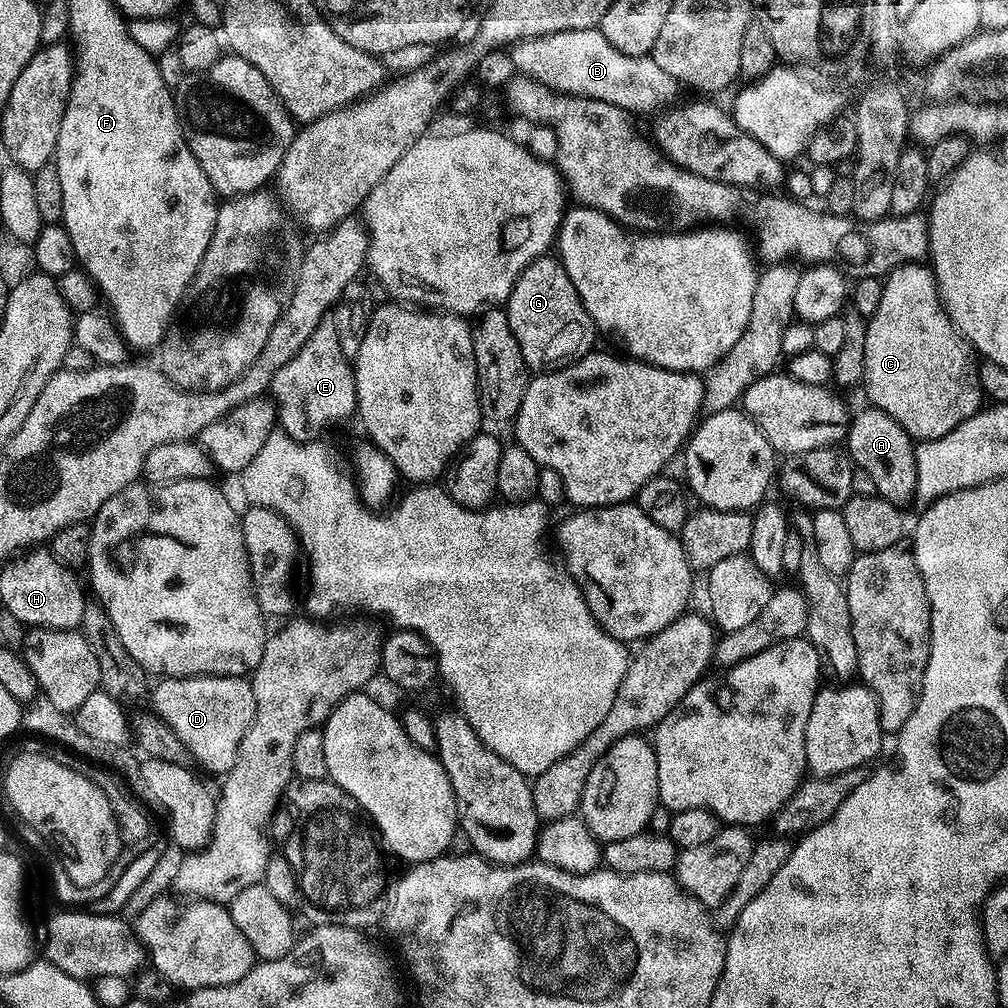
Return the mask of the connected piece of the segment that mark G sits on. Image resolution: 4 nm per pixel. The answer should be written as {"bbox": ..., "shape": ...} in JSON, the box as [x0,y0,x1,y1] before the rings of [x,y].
{"bbox":[506,254,598,374],"shape":[[[545,254],[531,260],[522,270],[518,282],[514,282],[514,290],[508,296],[506,311],[510,330],[514,330],[514,338],[518,338],[518,350],[522,350],[524,365],[533,373],[539,374],[557,366],[571,364],[581,356],[593,351],[592,344],[598,337],[598,329],[593,324],[586,306],[582,306],[582,298],[578,298],[578,290],[574,290],[574,282],[570,282],[570,274],[561,266],[559,259]]]}

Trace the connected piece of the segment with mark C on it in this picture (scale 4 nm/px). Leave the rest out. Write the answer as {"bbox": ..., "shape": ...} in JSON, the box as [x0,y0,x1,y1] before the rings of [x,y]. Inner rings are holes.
{"bbox":[862,263,985,441],"shape":[[[923,263],[903,264],[883,277],[883,282],[882,302],[878,302],[878,310],[874,310],[874,314],[867,317],[866,320],[868,329],[866,330],[866,362],[864,363],[862,388],[868,391],[868,396],[872,399],[869,400],[871,407],[890,414],[890,418],[894,418],[894,422],[898,422],[898,426],[902,426],[902,430],[906,430],[906,434],[912,437],[913,441],[942,438],[942,434],[950,434],[950,430],[954,430],[954,426],[966,422],[966,418],[970,418],[975,412],[979,412],[982,407],[985,395],[983,390],[980,389],[980,369],[977,353],[969,344],[967,338],[955,328],[951,318],[946,314],[944,303],[941,302],[936,289],[936,277],[932,275],[931,267],[925,266]]]}

